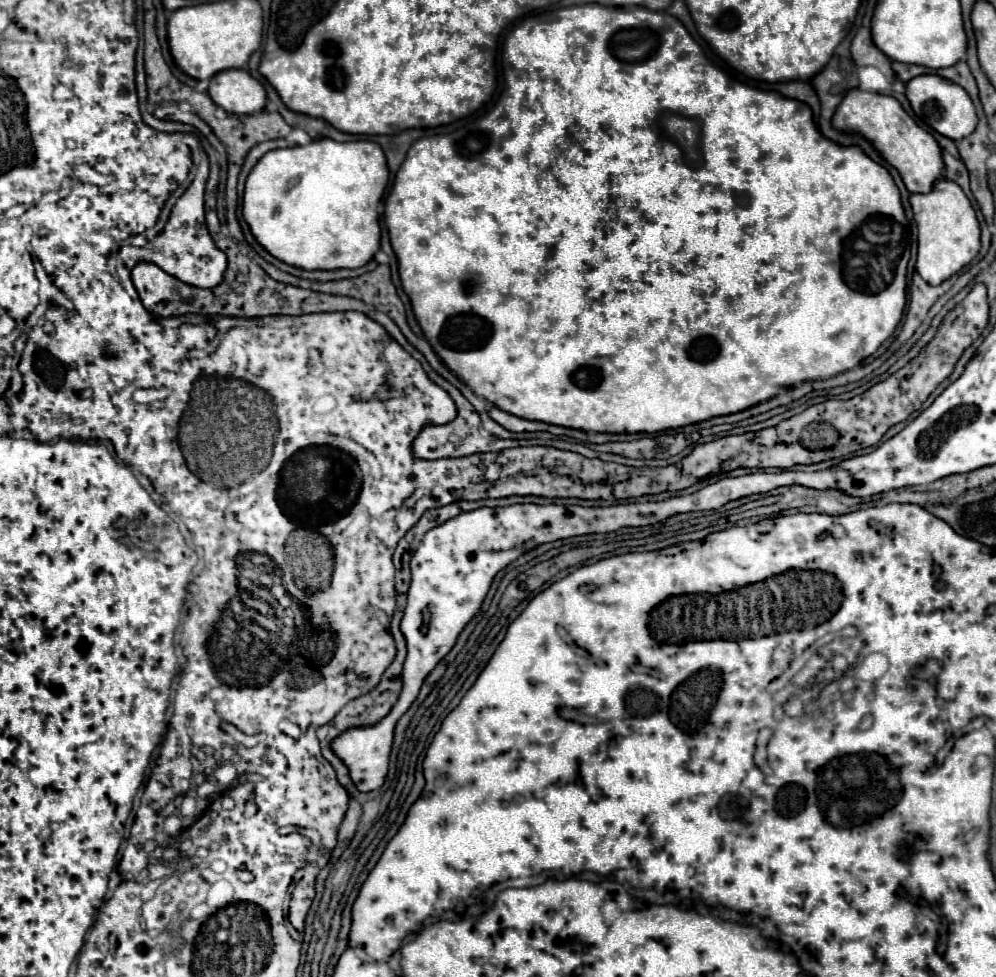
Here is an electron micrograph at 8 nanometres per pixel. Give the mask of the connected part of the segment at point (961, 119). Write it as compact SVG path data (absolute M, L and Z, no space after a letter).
M920 75L920 77L914 77L912 81L908 81L906 97L918 119L922 119L928 127L938 131L940 135L950 137L954 141L968 137L978 125L976 109L974 109L972 99L968 97L968 93L958 83L952 83L938 75Z

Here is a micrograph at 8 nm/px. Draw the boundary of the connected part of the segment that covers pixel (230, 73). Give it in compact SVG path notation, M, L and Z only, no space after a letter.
M228 69L210 79L208 95L228 113L252 115L264 109L266 89L244 69Z

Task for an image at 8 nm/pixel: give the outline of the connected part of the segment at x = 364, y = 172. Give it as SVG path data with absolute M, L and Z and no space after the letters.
M318 139L318 141L312 141L308 145L298 145L298 147L290 147L290 149L274 149L274 151L268 151L254 165L252 173L248 175L246 189L244 189L244 199L242 199L242 213L244 213L246 223L250 225L250 231L254 233L256 241L270 255L274 255L276 259L280 259L280 261L284 261L288 265L294 265L294 267L302 267L302 269L326 269L326 271L342 269L342 267L354 269L354 267L366 265L374 257L374 253L380 249L380 233L382 233L382 229L380 229L380 223L378 223L378 205L380 205L384 189L388 185L388 177L390 177L390 171L388 171L388 165L386 165L384 151L374 141L338 143L334 139Z

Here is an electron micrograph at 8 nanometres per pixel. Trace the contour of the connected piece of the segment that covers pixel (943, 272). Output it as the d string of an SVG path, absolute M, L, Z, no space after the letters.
M938 179L934 189L926 195L910 197L914 219L918 225L918 259L916 271L930 285L940 285L950 279L962 267L966 267L980 251L980 225L972 203L956 185L948 179Z

